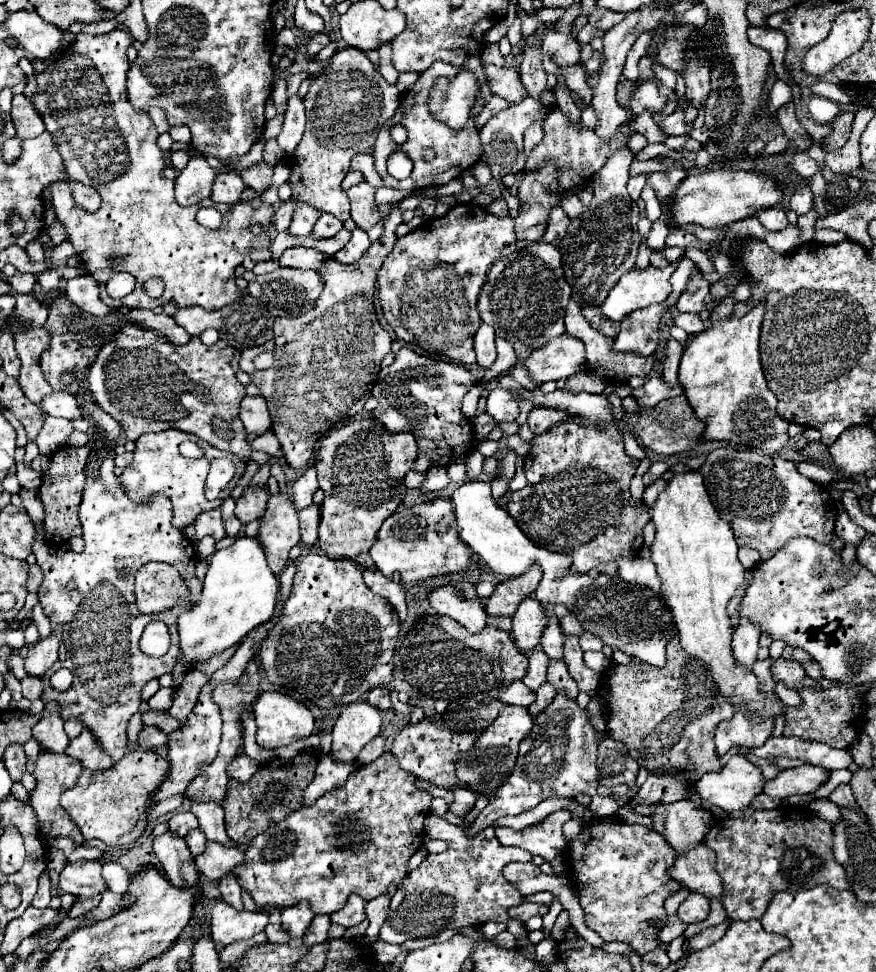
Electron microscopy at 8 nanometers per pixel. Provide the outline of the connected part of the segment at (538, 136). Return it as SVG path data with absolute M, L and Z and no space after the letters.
M535 120L527 130L525 130L525 154L529 154L539 142L543 140L543 122Z

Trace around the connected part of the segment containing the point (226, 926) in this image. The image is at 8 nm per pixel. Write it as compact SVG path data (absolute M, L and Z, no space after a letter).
M217 900L211 912L211 938L215 944L231 944L237 940L247 940L257 932L265 930L269 922L267 912L237 910L225 900Z

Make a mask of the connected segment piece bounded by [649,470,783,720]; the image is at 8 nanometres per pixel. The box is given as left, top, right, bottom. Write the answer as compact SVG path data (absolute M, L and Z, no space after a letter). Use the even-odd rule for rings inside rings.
M699 470L679 472L679 474L673 474L671 480L667 480L665 490L657 496L651 508L651 522L655 524L657 532L655 532L649 560L657 566L657 574L663 580L663 590L665 590L665 600L667 600L665 604L675 618L675 626L677 626L683 650L689 656L703 660L709 666L713 680L719 684L719 688L723 688L723 694L731 700L731 704L743 704L749 710L749 716L753 720L765 720L765 718L773 718L775 714L783 714L783 702L775 694L767 698L761 696L757 690L759 682L755 674L743 668L737 668L731 656L733 630L731 630L731 620L727 616L727 602L733 598L737 586L743 582L745 568L737 560L737 542L733 538L733 530L717 514L705 490L703 476Z

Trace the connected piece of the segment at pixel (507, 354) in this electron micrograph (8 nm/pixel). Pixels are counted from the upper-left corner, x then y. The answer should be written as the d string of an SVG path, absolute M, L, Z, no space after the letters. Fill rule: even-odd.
M497 338L497 360L495 360L495 364L491 368L485 370L485 378L483 380L485 382L493 380L499 374L505 374L515 364L517 364L517 352L513 352L513 348L511 348L511 344L507 340Z

